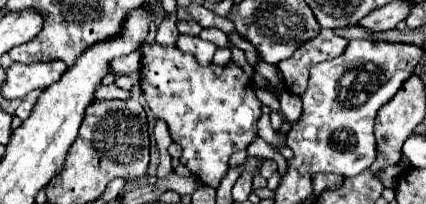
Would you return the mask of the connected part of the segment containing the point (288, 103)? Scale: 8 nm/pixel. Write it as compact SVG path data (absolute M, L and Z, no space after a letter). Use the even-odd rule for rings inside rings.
M283 92L280 96L280 106L288 121L293 125L302 115L303 106L300 96Z

